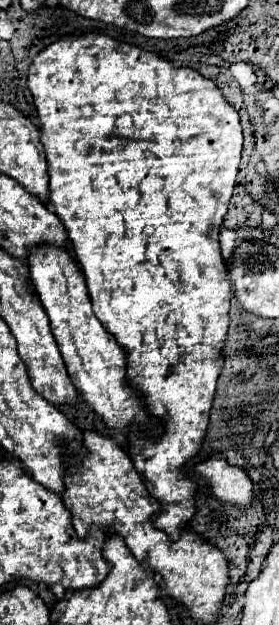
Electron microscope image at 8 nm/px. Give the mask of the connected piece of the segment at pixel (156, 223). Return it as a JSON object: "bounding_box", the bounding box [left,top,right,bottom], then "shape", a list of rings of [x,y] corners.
{"bounding_box":[29,33,243,539],"shape":[[[85,33],[85,35],[65,35],[63,39],[47,45],[37,57],[33,59],[29,67],[29,89],[33,93],[35,109],[39,113],[41,121],[41,141],[45,145],[47,161],[49,161],[49,191],[51,191],[51,203],[55,207],[57,217],[65,225],[73,253],[85,273],[87,289],[93,303],[95,317],[103,323],[103,327],[121,343],[127,351],[127,381],[137,387],[145,395],[147,409],[153,417],[161,419],[165,425],[163,435],[155,439],[141,439],[139,435],[129,435],[131,441],[132,460],[137,460],[137,471],[142,474],[145,487],[159,503],[161,511],[153,517],[153,523],[157,529],[167,531],[173,535],[173,539],[179,537],[183,525],[193,517],[193,499],[195,499],[195,483],[181,473],[181,467],[199,451],[201,441],[205,437],[205,429],[209,423],[209,411],[215,395],[215,383],[223,367],[223,341],[227,335],[229,325],[229,303],[231,303],[231,283],[225,273],[221,249],[219,249],[219,227],[223,221],[223,215],[227,213],[227,205],[235,187],[237,167],[241,159],[241,147],[243,147],[243,133],[239,125],[239,113],[235,107],[225,99],[221,89],[207,77],[203,77],[199,71],[189,67],[173,67],[169,61],[157,57],[151,51],[137,49],[135,45],[127,45],[121,41],[115,41],[109,35],[103,33]]]}

